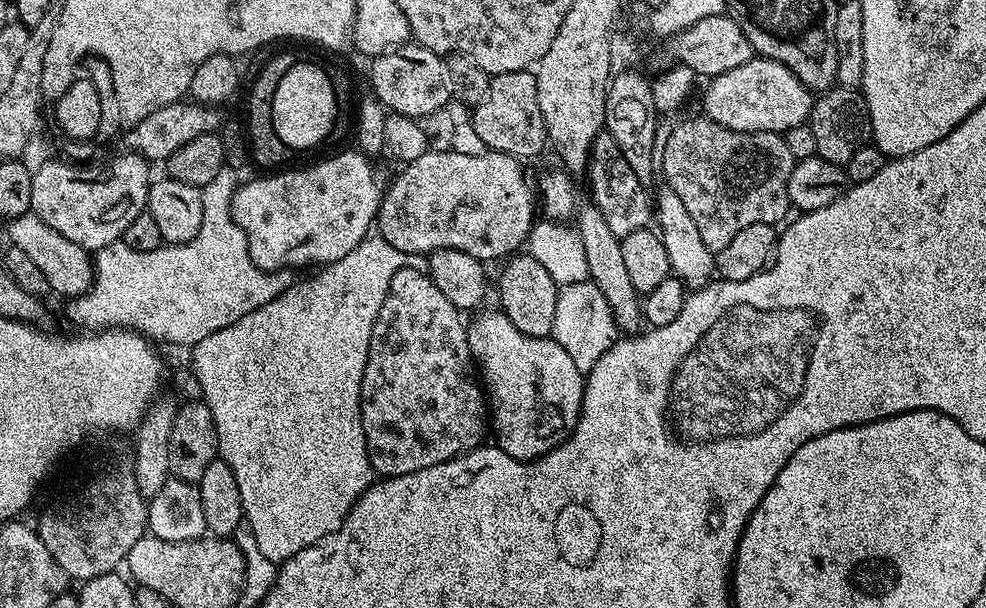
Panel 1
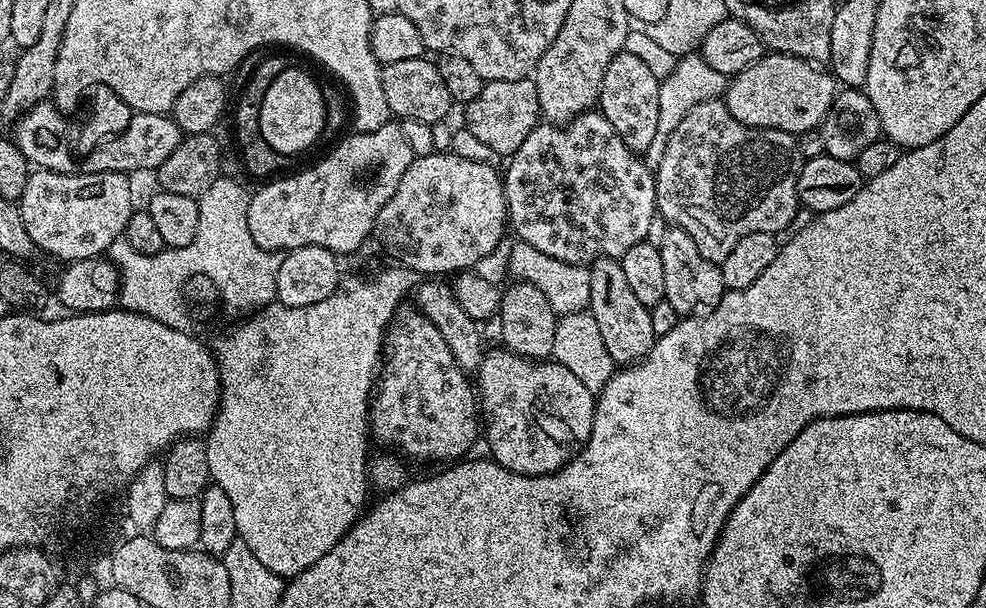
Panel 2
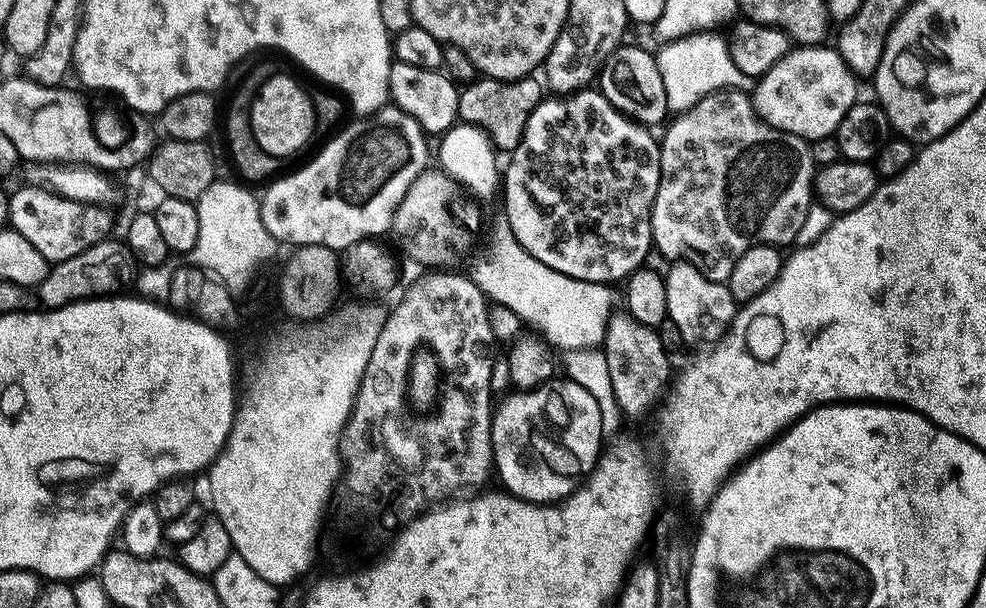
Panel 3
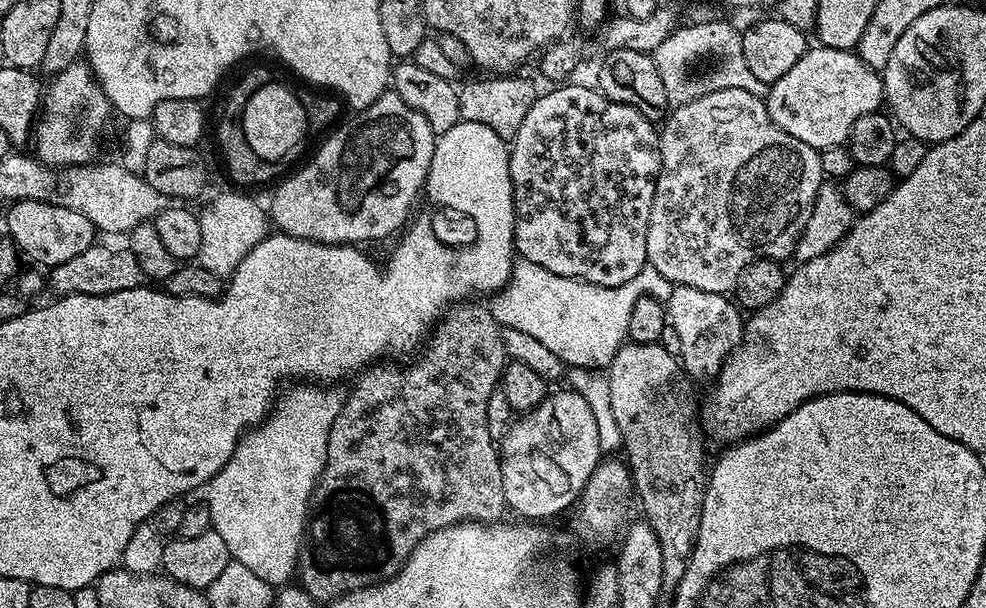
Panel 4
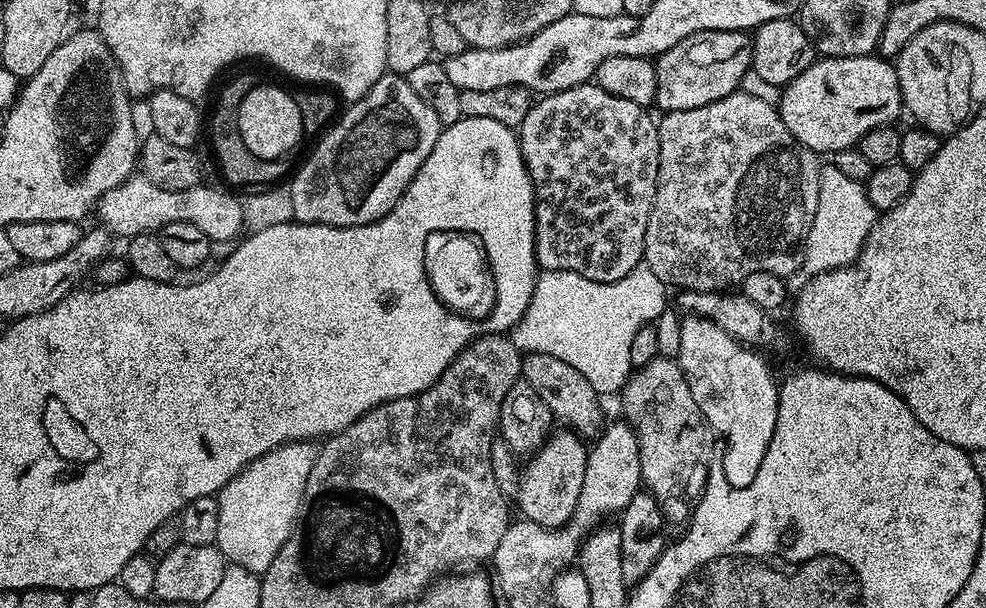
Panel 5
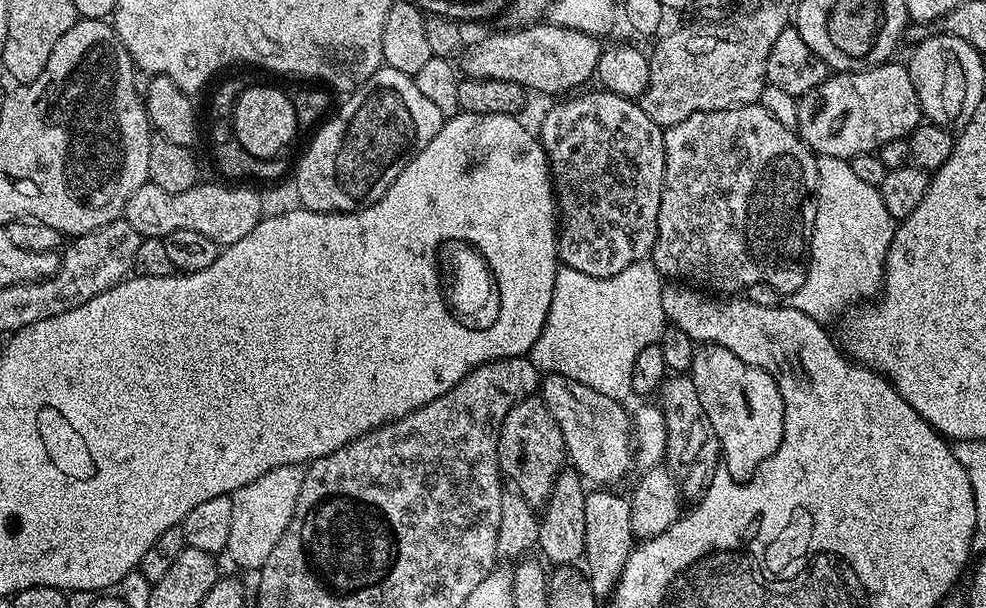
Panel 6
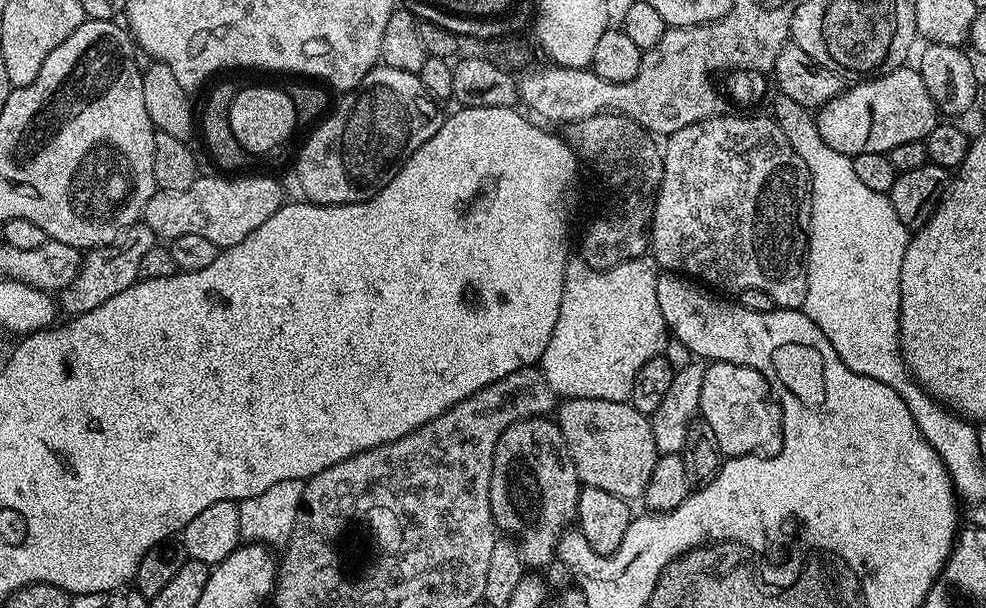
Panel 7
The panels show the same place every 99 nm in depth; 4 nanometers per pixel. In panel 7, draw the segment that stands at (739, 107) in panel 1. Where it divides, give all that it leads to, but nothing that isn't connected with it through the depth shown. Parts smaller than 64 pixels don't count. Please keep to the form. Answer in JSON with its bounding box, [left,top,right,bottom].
[815,66,938,157]

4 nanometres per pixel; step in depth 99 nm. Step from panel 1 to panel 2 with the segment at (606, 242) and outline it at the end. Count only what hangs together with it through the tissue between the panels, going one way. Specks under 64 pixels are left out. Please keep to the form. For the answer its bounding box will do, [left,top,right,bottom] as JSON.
[587,255,656,365]

